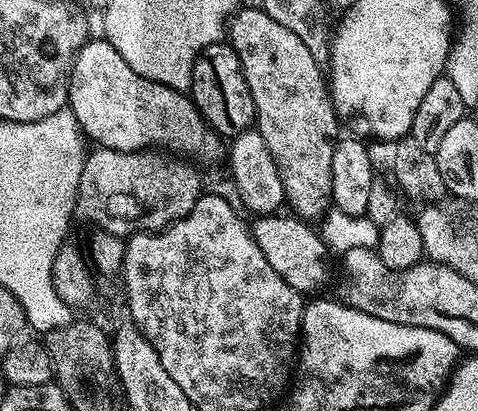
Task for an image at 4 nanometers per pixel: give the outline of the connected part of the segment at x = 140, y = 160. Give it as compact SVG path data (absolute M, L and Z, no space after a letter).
M99 147L88 154L81 169L78 214L83 214L89 222L99 223L95 225L120 237L130 237L141 231L161 231L164 227L170 227L175 220L184 219L199 200L199 175L194 169L196 170L190 162L159 149L114 151L108 147Z

